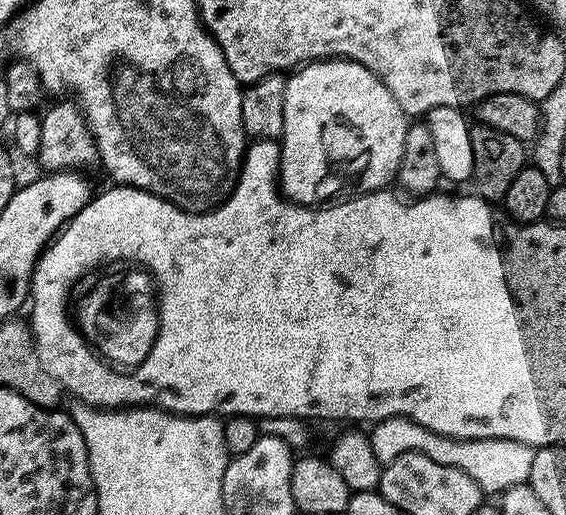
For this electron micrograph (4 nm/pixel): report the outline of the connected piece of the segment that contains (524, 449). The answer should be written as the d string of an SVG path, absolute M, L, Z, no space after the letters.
M387 417L385 421L377 421L371 426L370 438L374 455L381 466L388 465L398 455L403 453L421 453L430 459L434 459L434 463L446 463L446 467L458 467L462 471L466 471L468 475L476 483L478 487L484 490L485 494L500 495L505 489L514 487L515 484L527 482L530 475L530 463L534 463L534 455L536 449L526 443L518 443L514 439L502 439L501 437L479 437L478 439L447 437L446 435L438 435L434 431L430 431L426 427L422 427L418 423L414 423L408 417Z

